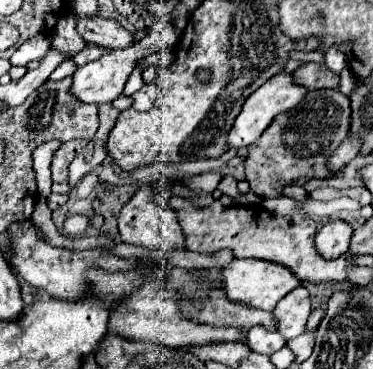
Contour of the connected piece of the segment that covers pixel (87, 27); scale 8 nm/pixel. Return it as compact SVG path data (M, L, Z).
M80 17L76 23L78 35L94 45L102 45L106 49L122 49L134 43L134 37L120 27L114 19L102 19L102 17Z

